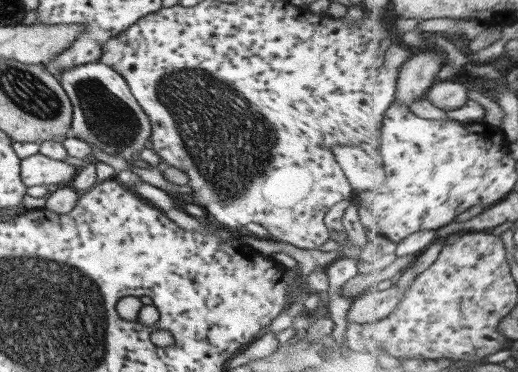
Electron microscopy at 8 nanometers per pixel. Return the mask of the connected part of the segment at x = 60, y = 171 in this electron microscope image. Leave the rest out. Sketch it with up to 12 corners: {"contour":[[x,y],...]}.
{"contour":[[40,153],[22,159],[26,187],[70,183],[80,168]]}

